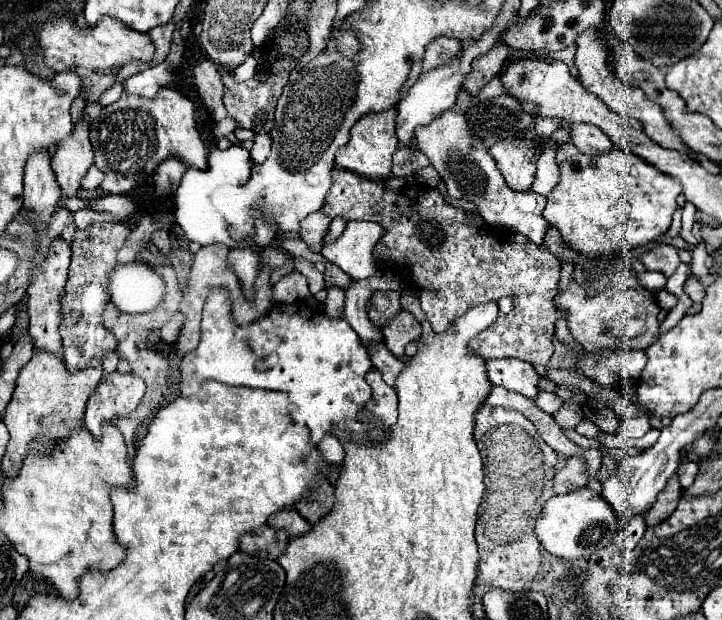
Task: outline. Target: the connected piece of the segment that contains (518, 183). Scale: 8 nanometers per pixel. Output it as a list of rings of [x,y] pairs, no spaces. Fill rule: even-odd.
[[[505,140],[489,150],[507,186],[517,192],[531,190],[539,152],[541,148],[535,140]]]

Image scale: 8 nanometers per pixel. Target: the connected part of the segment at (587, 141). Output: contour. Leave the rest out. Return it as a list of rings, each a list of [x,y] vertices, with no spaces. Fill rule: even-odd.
[[[573,124],[571,126],[571,142],[583,152],[583,154],[601,154],[613,148],[607,134],[603,134],[593,124]]]

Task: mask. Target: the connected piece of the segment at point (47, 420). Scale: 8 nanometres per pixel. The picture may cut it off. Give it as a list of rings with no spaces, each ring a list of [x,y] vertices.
[[[37,350],[33,354],[33,358],[19,372],[13,398],[3,418],[11,434],[7,452],[1,462],[1,470],[5,476],[13,478],[17,474],[17,470],[23,464],[21,460],[27,456],[27,448],[37,434],[45,434],[47,438],[65,438],[71,426],[83,424],[85,402],[95,384],[99,384],[101,376],[103,376],[103,364],[99,358],[93,358],[93,362],[87,368],[71,372],[67,370],[65,362],[61,358],[55,358],[55,354],[51,352]]]

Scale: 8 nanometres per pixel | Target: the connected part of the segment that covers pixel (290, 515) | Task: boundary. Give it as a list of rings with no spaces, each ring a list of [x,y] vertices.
[[[283,508],[283,510],[275,512],[275,514],[271,514],[267,524],[287,530],[287,534],[291,538],[299,536],[299,534],[305,534],[305,530],[309,530],[309,526],[311,526],[305,518],[301,518],[301,514],[295,508]]]

